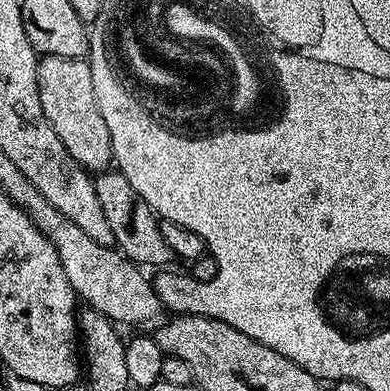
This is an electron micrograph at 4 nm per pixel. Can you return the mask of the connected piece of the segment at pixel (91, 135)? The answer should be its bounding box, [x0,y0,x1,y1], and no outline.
[38,54,113,172]

